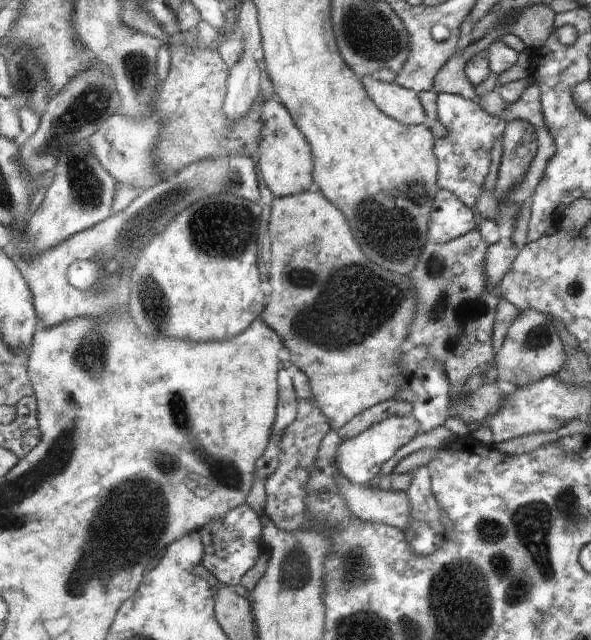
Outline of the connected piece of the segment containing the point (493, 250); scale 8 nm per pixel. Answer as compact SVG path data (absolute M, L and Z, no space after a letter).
M501 237L495 244L488 247L485 260L483 260L483 270L488 283L487 286L500 282L511 268L512 262L519 251L509 237Z

